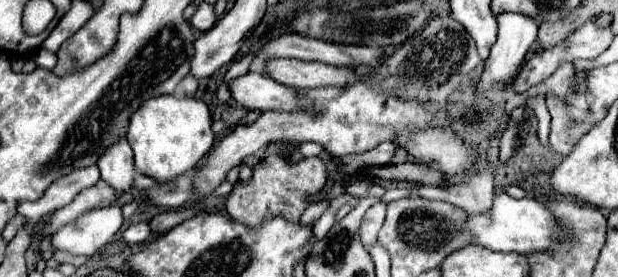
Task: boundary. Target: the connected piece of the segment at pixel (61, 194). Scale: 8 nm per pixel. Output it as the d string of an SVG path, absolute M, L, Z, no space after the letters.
M96 165L88 169L76 169L76 173L68 173L68 177L60 177L54 181L38 201L20 201L18 213L28 217L30 223L38 223L42 217L48 217L56 209L68 205L82 189L96 185L100 179L100 171Z

